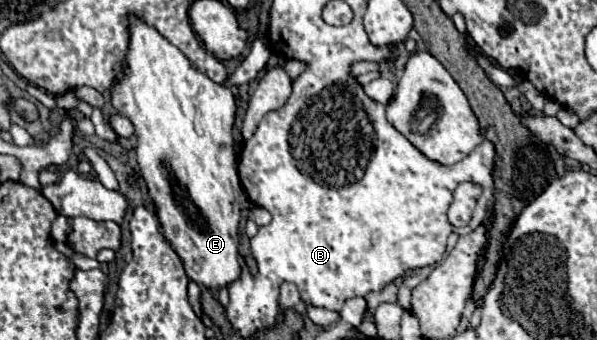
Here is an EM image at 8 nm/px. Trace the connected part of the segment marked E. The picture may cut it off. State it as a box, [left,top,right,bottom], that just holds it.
[112,17,248,293]

